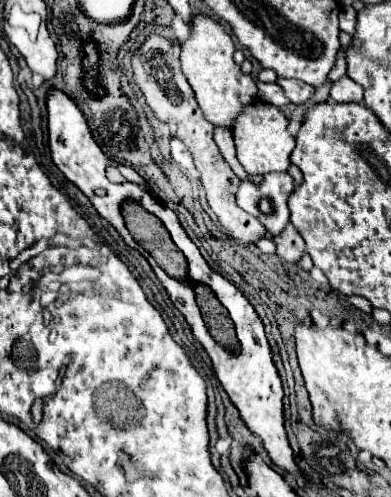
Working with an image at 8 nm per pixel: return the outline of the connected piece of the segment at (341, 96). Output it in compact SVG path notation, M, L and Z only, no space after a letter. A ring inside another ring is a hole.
M343 76L341 80L333 82L333 88L331 88L331 98L335 102L355 102L355 104L361 104L363 102L363 90L361 86L357 86L357 82L353 82L349 76Z

